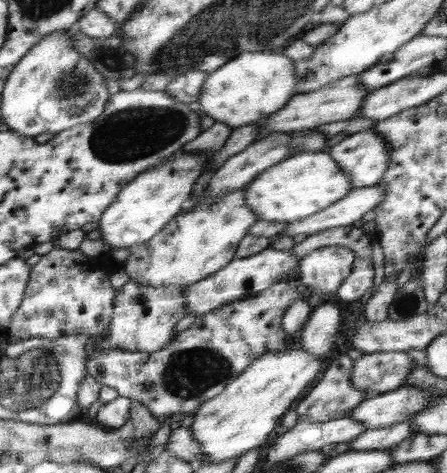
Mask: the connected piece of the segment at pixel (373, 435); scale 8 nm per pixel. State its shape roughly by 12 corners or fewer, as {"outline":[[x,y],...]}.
{"outline":[[409,421],[369,429],[348,442],[351,452],[390,449],[417,435]]}

